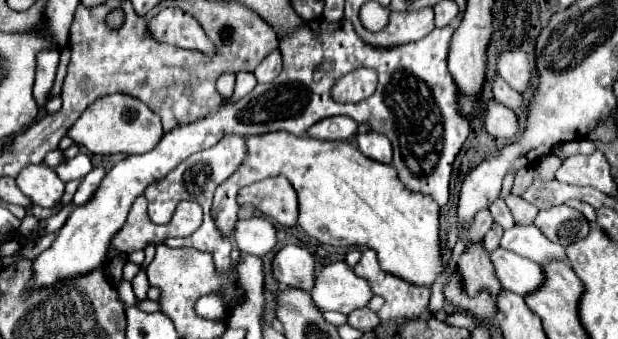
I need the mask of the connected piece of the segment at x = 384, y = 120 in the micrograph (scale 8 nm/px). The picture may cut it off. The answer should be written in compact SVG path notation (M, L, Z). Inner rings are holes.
M325 18L301 22L289 34L279 36L283 70L275 80L269 84L257 84L239 102L223 98L215 114L203 116L191 124L179 124L179 128L165 132L151 152L125 156L119 164L115 164L95 190L95 196L85 206L73 208L51 248L37 256L33 264L33 286L39 288L101 268L107 258L107 246L113 234L125 224L135 198L143 196L149 184L159 182L187 156L215 146L227 134L247 138L285 130L295 136L303 136L309 126L327 116L353 116L357 122L369 122L377 132L383 132L391 140L393 166L397 168L399 180L405 188L429 194L439 206L445 206L449 198L453 160L469 134L469 118L459 110L459 88L447 70L451 36L453 26L445 26L435 28L425 38L411 44L375 48L359 38L347 18L337 22L329 22ZM361 66L377 70L377 90L359 104L335 102L331 96L331 82Z

